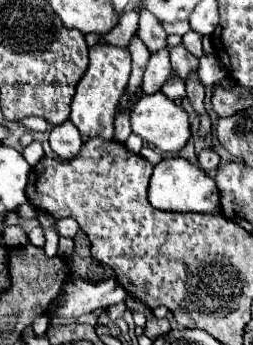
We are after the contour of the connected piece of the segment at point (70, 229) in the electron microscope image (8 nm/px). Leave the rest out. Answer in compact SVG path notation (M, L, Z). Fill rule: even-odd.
M68 217L58 221L58 233L60 233L62 237L70 237L70 239L72 239L78 231L80 231L80 225L76 223L75 219Z

